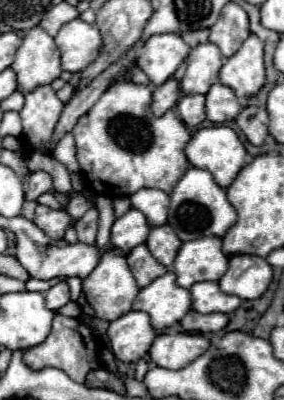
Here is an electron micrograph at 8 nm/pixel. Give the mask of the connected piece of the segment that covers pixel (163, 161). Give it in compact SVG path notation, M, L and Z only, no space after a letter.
M117 83L109 87L99 103L83 115L75 129L77 161L85 175L85 185L95 195L107 195L111 199L119 195L133 195L143 187L161 189L171 193L179 177L189 169L189 161L183 153L191 139L185 123L167 111L163 117L151 113L151 87L135 83Z

